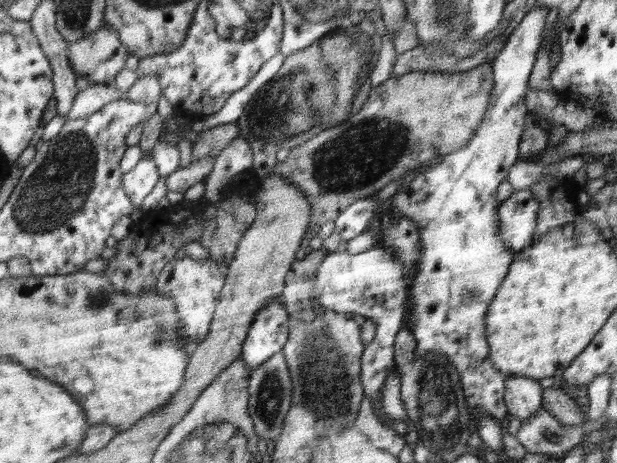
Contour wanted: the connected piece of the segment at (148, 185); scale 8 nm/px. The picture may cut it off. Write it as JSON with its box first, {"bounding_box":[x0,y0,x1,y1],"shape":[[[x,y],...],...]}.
{"bounding_box":[123,156,159,225],"shape":[[[148,156],[139,160],[133,169],[125,173],[123,189],[133,201],[133,204],[137,206],[137,209],[129,215],[133,220],[133,225],[136,225],[141,215],[143,215],[142,202],[152,192],[159,178],[156,164]]]}

